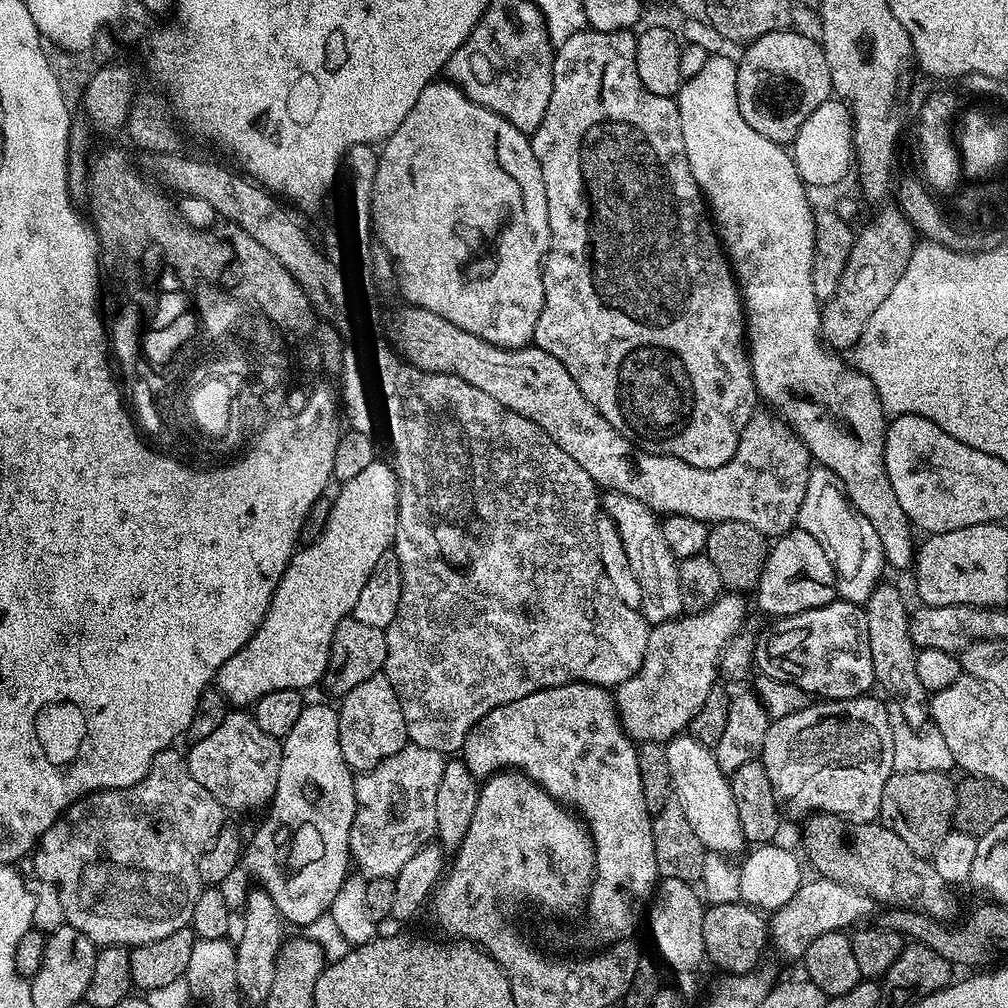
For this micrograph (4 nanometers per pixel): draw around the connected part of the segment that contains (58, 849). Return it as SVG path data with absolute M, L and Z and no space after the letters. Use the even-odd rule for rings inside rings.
M175 747L167 748L160 752L152 760L150 770L142 782L134 786L125 788L102 788L99 792L91 792L88 796L83 796L75 804L71 804L62 815L40 835L39 841L31 853L32 868L35 879L50 882L58 890L58 898L62 898L62 910L67 927L82 930L86 938L90 938L97 946L107 946L110 944L119 944L121 946L135 946L138 944L149 944L158 942L158 938L166 938L174 934L174 930L182 930L189 927L192 923L194 906L198 902L202 891L202 881L198 874L198 858L204 856L204 851L212 845L212 840L226 826L226 809L224 805L202 786L202 782L194 782L194 778L188 769L187 759L183 755L176 753Z

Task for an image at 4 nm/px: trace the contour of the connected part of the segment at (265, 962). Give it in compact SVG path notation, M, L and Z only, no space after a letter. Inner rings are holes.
M259 886L253 888L252 893L249 891L245 895L242 905L244 929L240 932L240 941L235 941L234 944L236 950L236 981L243 1003L260 1006L263 1005L265 998L270 994L270 986L274 984L276 958L280 953L282 941L285 939L285 925L282 923L278 906L274 906L274 898L270 898L270 894L265 888Z

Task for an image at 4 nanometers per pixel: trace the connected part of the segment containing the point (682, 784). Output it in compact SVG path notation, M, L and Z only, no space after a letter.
M681 734L667 741L666 759L670 761L675 799L679 800L682 810L686 810L686 818L704 849L712 853L740 852L746 848L738 806L734 804L732 781L718 766L715 751L700 744L695 736Z

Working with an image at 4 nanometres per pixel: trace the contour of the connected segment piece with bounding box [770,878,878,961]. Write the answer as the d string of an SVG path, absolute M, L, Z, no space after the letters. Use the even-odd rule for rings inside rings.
M815 878L805 879L800 889L790 902L786 902L780 909L773 911L770 916L770 940L784 956L799 961L804 952L822 934L839 932L859 925L872 911L877 911L878 905L866 894L854 890L850 886L842 886L833 880Z

